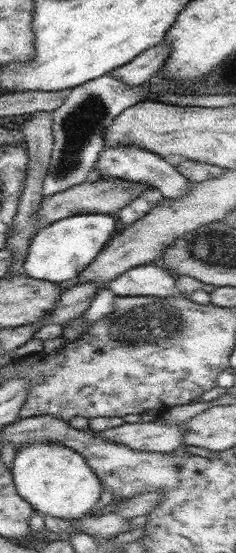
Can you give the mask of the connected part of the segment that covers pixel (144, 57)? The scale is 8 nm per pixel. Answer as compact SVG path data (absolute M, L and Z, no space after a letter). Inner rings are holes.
M165 42L155 44L149 50L145 50L132 62L119 66L109 74L115 76L117 80L127 87L139 87L153 75L158 75L163 64L166 63L170 54L170 47Z

